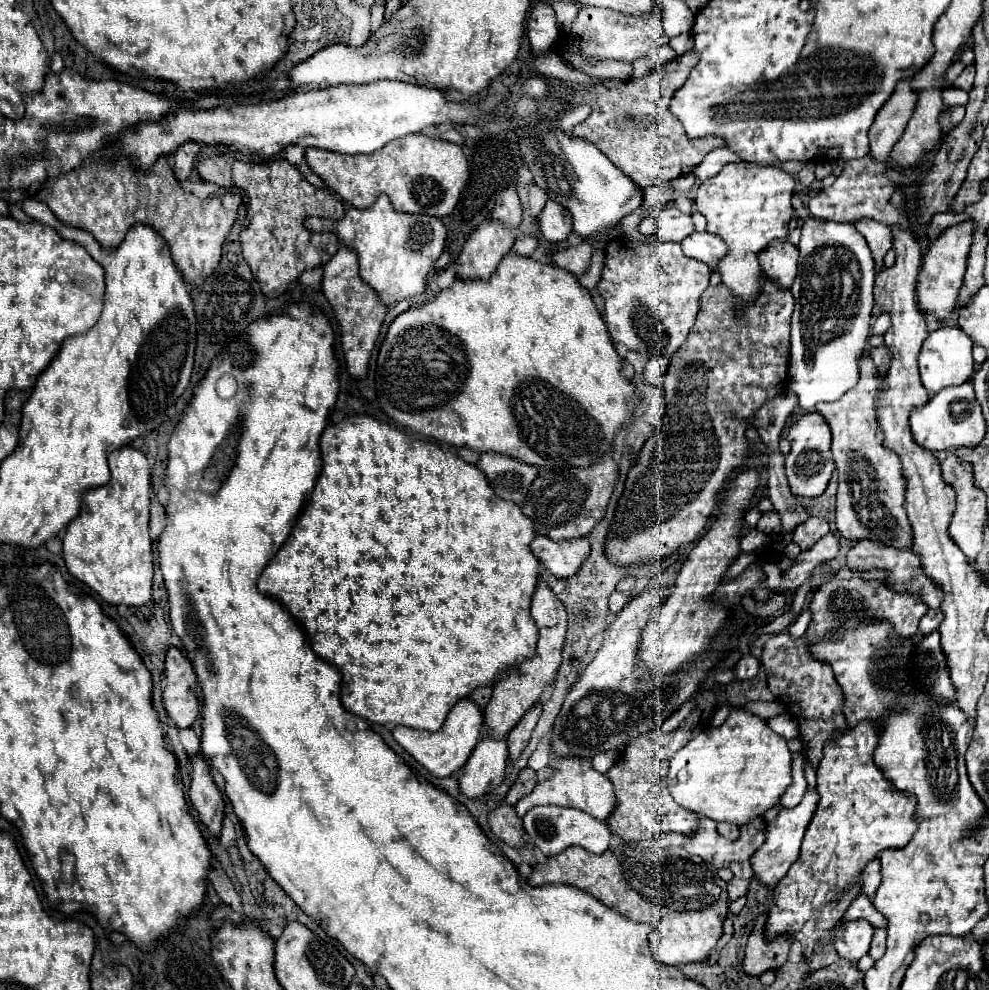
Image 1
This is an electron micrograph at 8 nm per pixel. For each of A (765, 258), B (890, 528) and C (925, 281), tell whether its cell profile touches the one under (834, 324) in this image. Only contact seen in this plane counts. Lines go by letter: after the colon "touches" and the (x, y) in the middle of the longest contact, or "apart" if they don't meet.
A: touches (796, 267)
B: touches (849, 389)
C: apart

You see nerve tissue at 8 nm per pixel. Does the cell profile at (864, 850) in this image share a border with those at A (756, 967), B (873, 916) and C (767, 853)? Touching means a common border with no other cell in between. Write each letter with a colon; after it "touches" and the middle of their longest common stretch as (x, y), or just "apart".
A: touches (777, 935)
B: touches (848, 906)
C: touches (801, 839)

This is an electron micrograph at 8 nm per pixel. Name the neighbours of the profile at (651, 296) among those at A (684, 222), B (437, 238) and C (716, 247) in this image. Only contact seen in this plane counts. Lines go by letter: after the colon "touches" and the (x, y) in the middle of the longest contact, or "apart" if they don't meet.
A: touches (668, 241)
B: apart
C: touches (694, 258)

